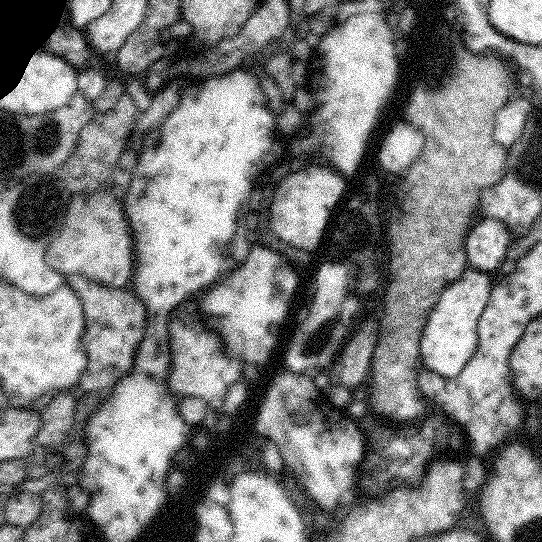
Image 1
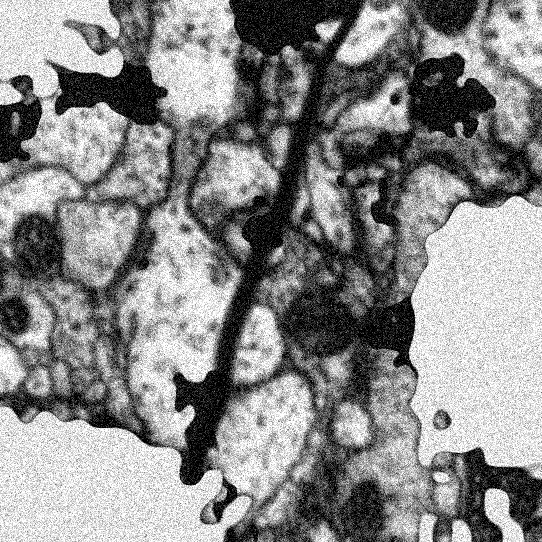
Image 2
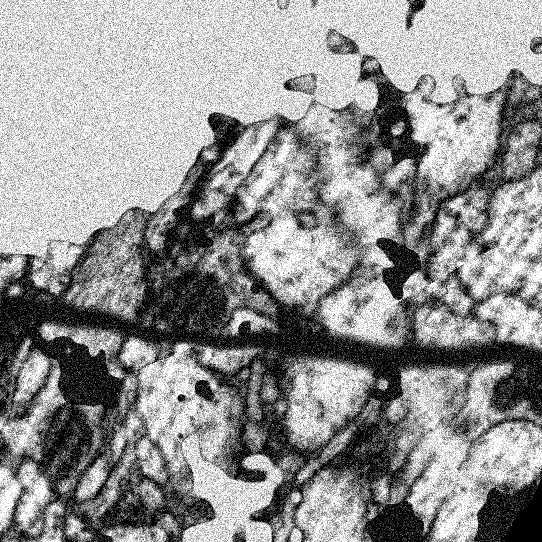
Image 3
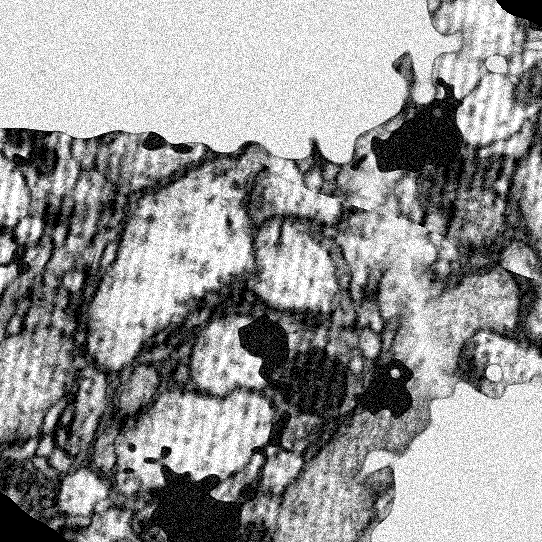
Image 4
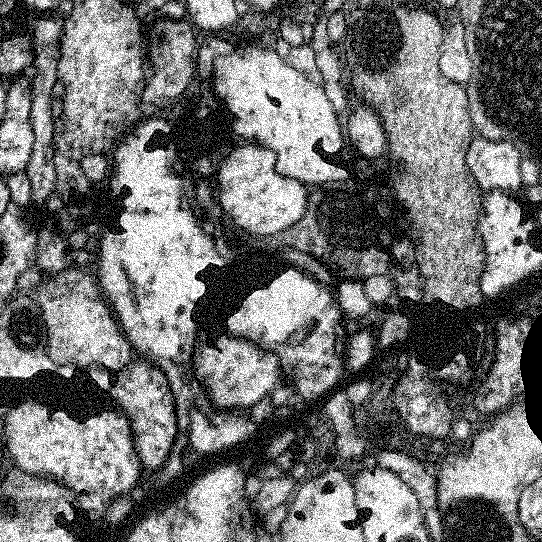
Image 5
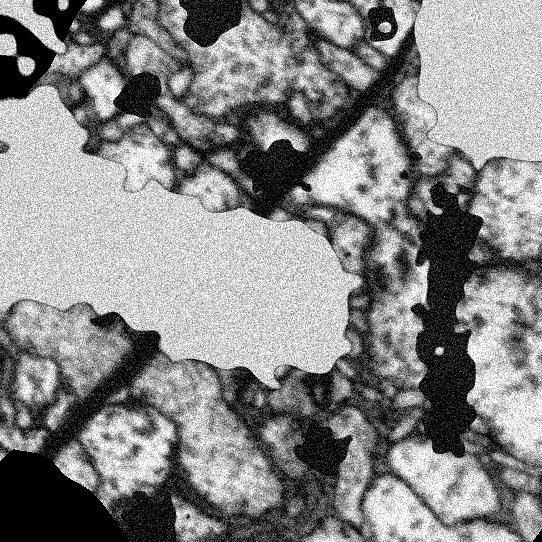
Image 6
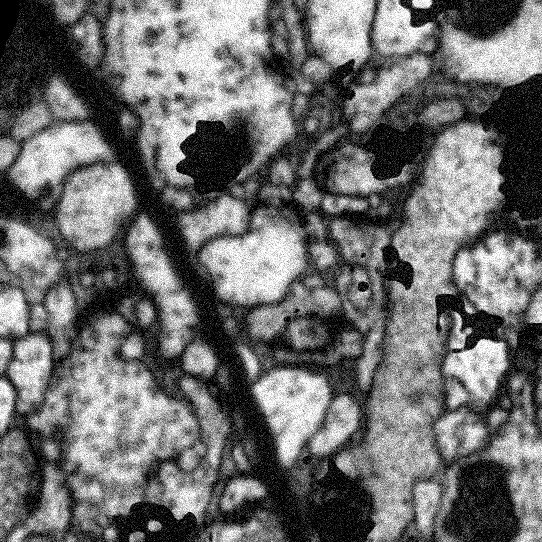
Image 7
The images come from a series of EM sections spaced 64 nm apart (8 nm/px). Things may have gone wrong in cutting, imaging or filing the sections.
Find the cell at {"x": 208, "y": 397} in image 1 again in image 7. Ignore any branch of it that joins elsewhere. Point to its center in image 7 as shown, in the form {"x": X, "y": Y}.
{"x": 227, "y": 217}

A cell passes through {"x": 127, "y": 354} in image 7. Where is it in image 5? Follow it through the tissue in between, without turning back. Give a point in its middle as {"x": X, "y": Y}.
{"x": 94, "y": 165}

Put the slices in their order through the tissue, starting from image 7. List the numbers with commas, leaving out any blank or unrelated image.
7, 6, 5, 4, 3, 2, 1

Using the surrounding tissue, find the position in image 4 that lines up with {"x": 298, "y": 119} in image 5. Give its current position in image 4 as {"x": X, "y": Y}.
{"x": 220, "y": 439}

